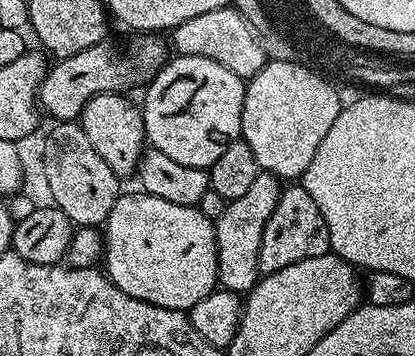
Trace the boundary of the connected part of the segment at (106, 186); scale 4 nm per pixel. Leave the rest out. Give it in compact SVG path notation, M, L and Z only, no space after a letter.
M59 122L54 125L55 129L47 136L47 145L43 148L43 172L47 175L47 188L51 191L54 207L60 208L70 219L72 225L84 228L93 226L94 228L106 225L109 214L121 195L120 177L109 170L109 166L93 150L93 145L89 142L85 130L78 122Z

